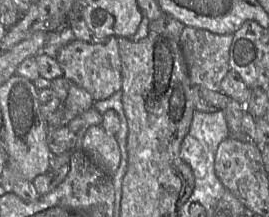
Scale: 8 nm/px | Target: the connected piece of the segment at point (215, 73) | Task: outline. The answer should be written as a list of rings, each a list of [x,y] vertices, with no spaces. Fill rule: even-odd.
[[[185,26],[179,44],[192,85],[221,91],[221,82],[230,70],[229,50],[233,34],[215,34]]]

